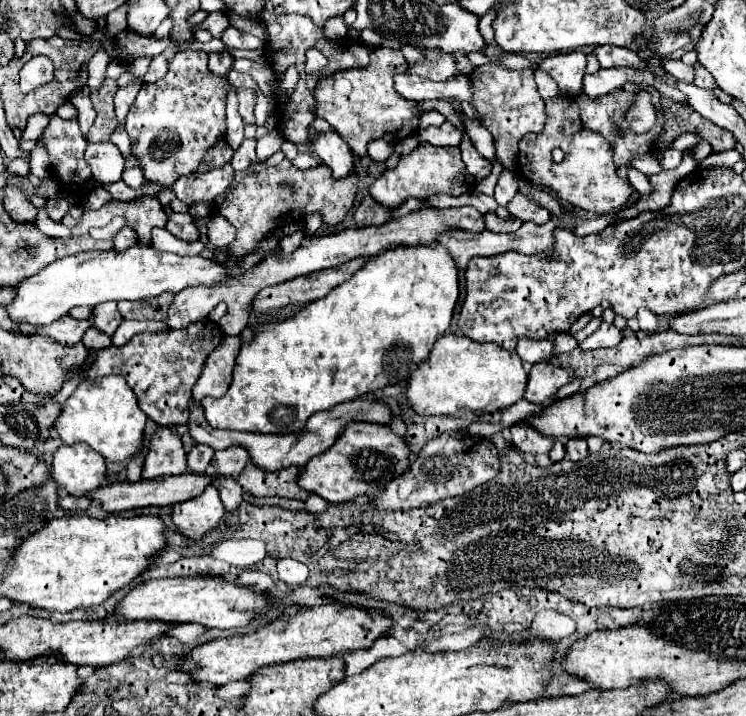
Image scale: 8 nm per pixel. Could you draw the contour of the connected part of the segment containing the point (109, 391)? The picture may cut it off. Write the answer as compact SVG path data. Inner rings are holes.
M106 375L102 379L82 381L78 389L68 397L62 413L56 421L56 431L66 445L88 443L108 463L132 459L142 449L146 413L138 407L134 391L118 375Z

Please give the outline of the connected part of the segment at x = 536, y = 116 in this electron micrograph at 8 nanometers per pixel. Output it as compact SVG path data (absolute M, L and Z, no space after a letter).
M482 65L482 67L474 69L474 73L470 75L470 81L474 85L472 105L476 107L478 115L482 117L482 125L494 137L496 157L504 165L504 169L512 171L516 165L516 155L518 155L518 141L526 133L542 131L542 127L546 123L544 99L540 97L538 89L536 89L534 73L532 73L532 69L508 71L504 67L496 67L496 65Z

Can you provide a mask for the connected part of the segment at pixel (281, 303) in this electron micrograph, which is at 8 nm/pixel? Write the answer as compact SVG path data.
M358 257L358 259L346 261L340 267L314 271L314 273L308 273L308 275L294 277L294 279L290 279L286 283L266 287L252 301L254 311L256 313L272 313L272 311L282 309L282 307L286 307L290 303L306 305L310 301L322 299L324 295L330 293L330 289L338 287L340 283L350 279L358 269L362 269L364 263L366 263L366 259Z

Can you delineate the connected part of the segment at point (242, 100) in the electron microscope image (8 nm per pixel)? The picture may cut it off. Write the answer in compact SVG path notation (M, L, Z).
M238 89L238 113L242 115L244 123L254 123L254 105L256 105L256 91Z

